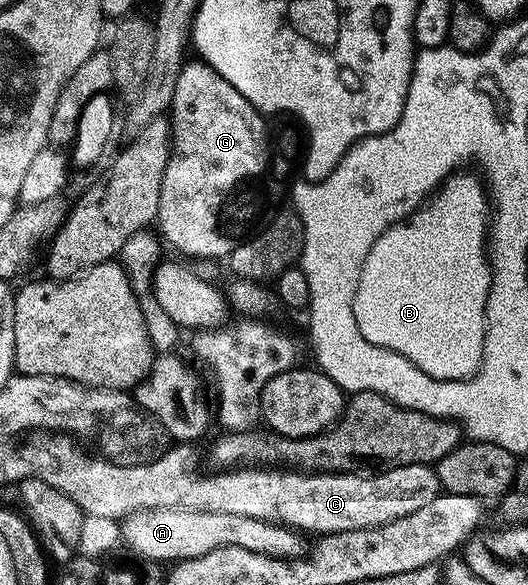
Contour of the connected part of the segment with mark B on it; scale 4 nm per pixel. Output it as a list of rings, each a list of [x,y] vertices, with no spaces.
[[[452,174],[443,181],[437,195],[430,199],[415,215],[406,222],[395,224],[369,250],[365,262],[361,266],[361,274],[357,282],[357,294],[353,298],[353,314],[357,319],[358,329],[366,341],[373,342],[382,348],[392,349],[394,352],[409,358],[414,365],[425,374],[429,374],[438,380],[466,380],[468,376],[475,375],[479,370],[484,352],[484,330],[487,325],[487,299],[491,289],[491,265],[489,252],[485,245],[489,240],[489,196],[485,191],[485,184],[478,175],[463,176],[464,174]]]

